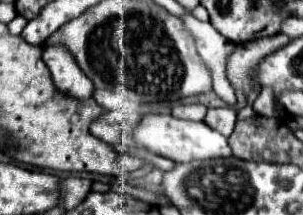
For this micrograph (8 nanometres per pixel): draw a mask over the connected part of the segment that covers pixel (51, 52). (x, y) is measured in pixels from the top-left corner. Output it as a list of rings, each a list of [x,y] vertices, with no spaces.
[[[59,44],[45,46],[43,48],[43,62],[51,70],[57,90],[61,90],[67,96],[75,96],[79,100],[91,98],[93,84],[83,74],[83,70],[79,70],[75,58],[71,58],[71,54],[65,46],[59,46]]]

